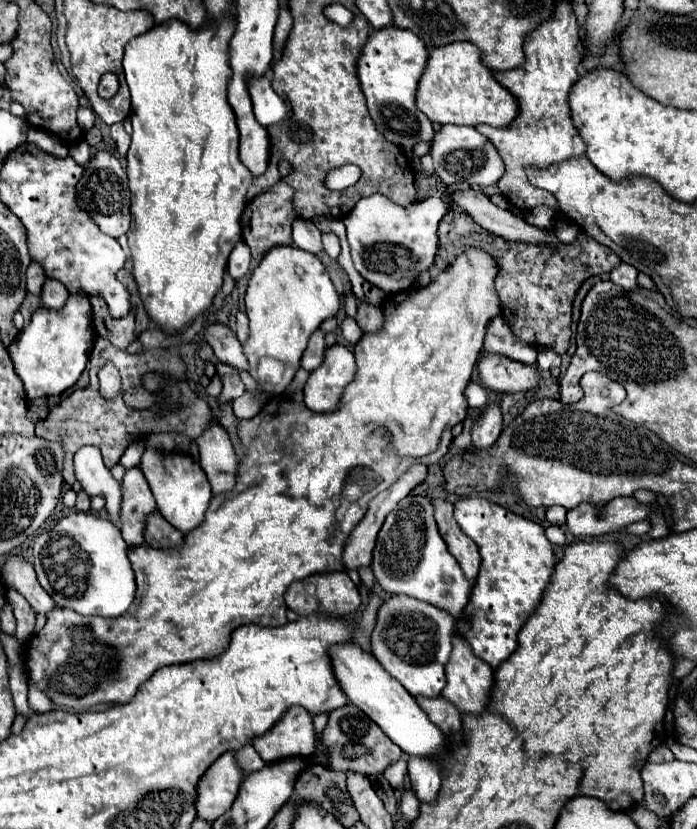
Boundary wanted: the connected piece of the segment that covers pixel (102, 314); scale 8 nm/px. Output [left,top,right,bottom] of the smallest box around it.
[89,267,149,349]

